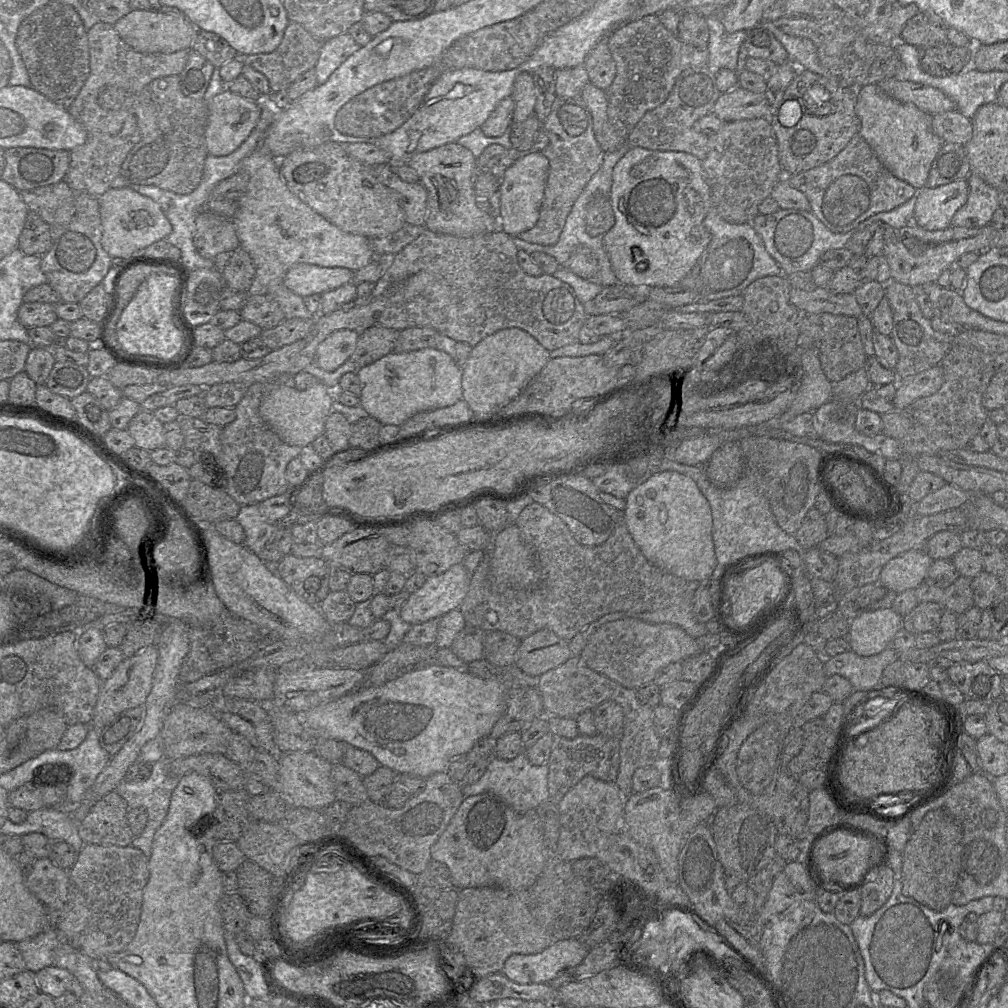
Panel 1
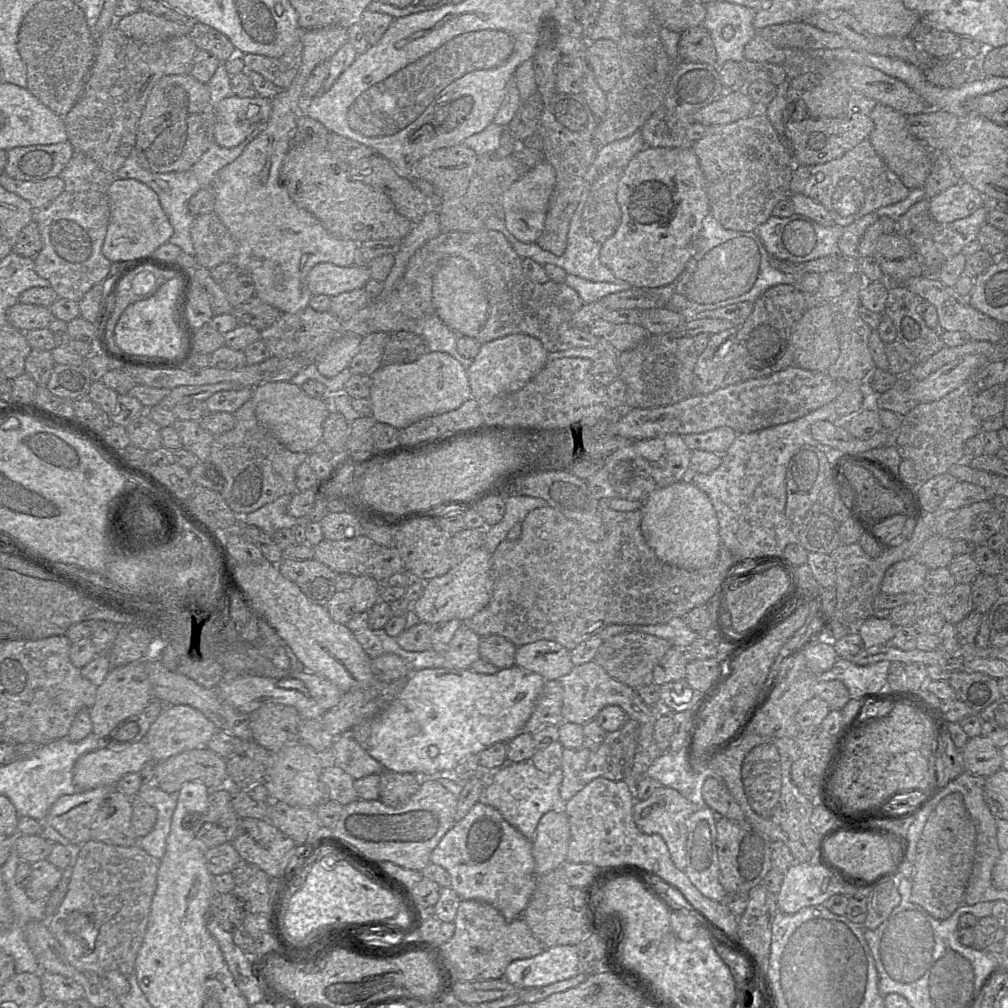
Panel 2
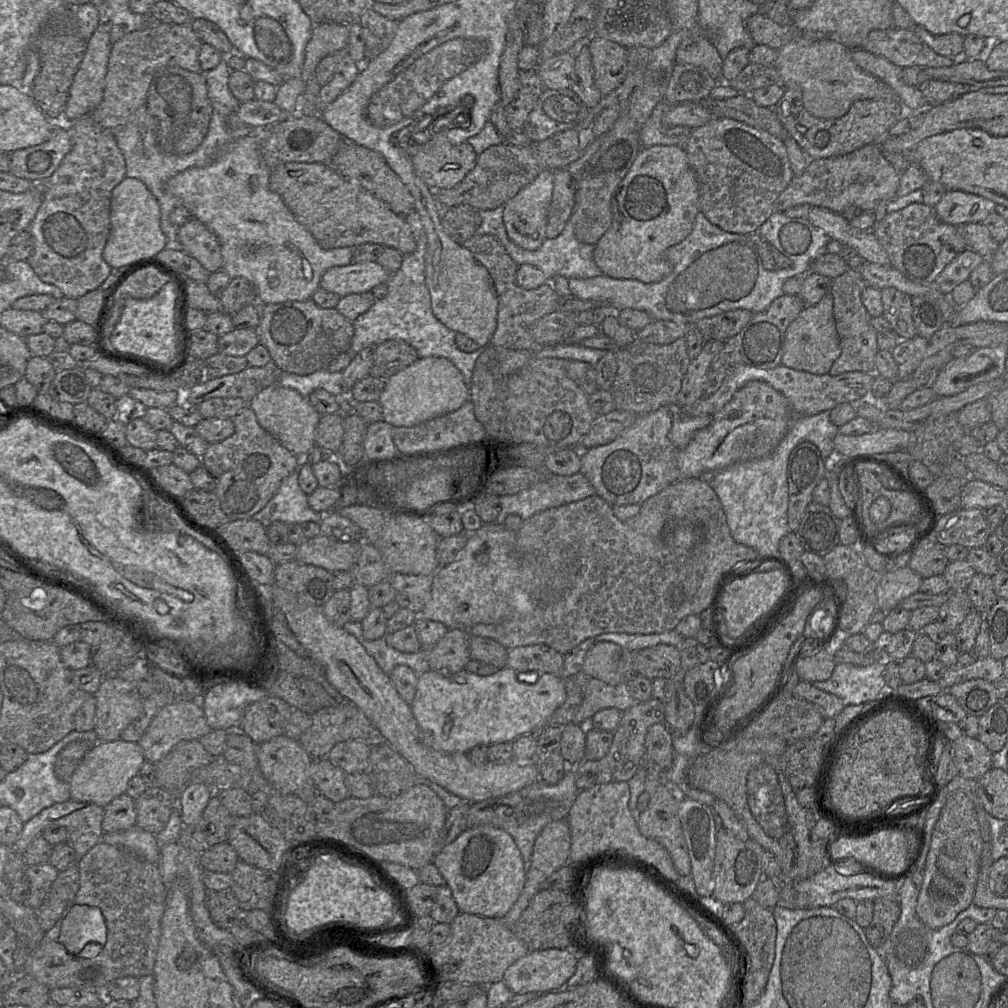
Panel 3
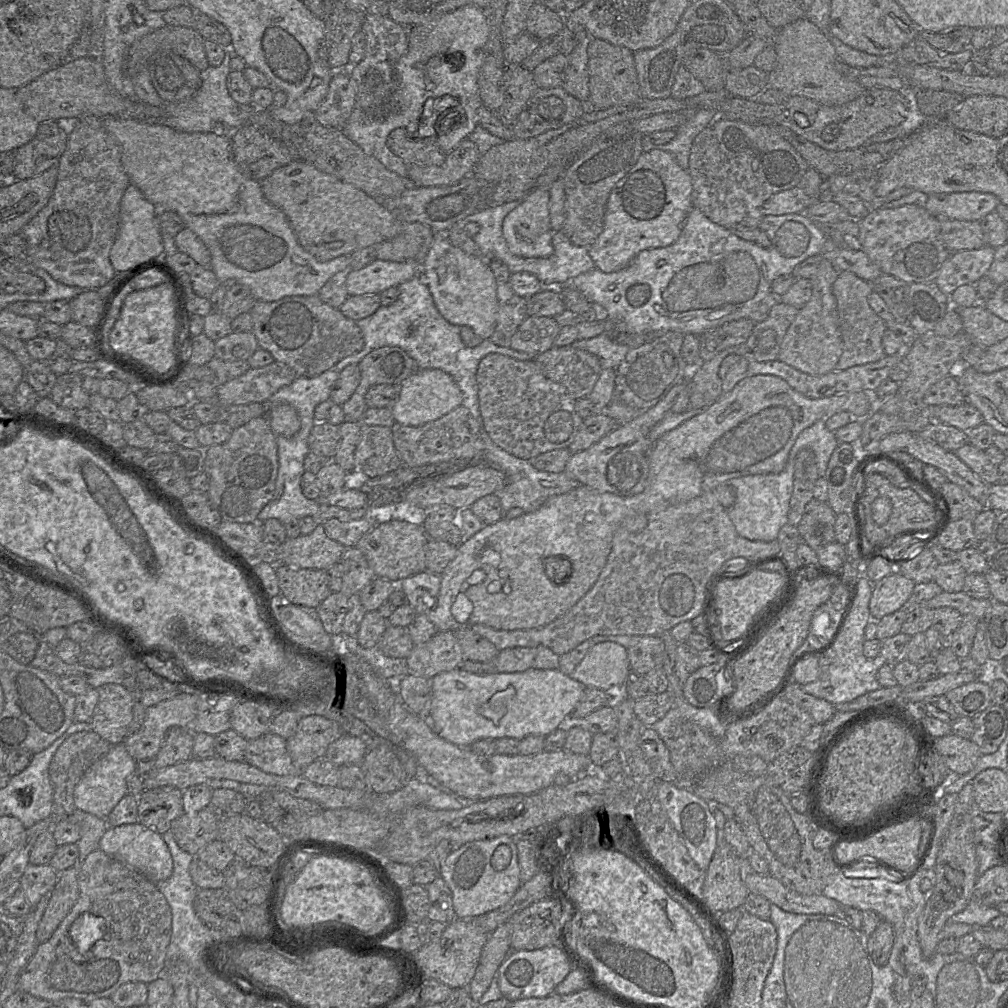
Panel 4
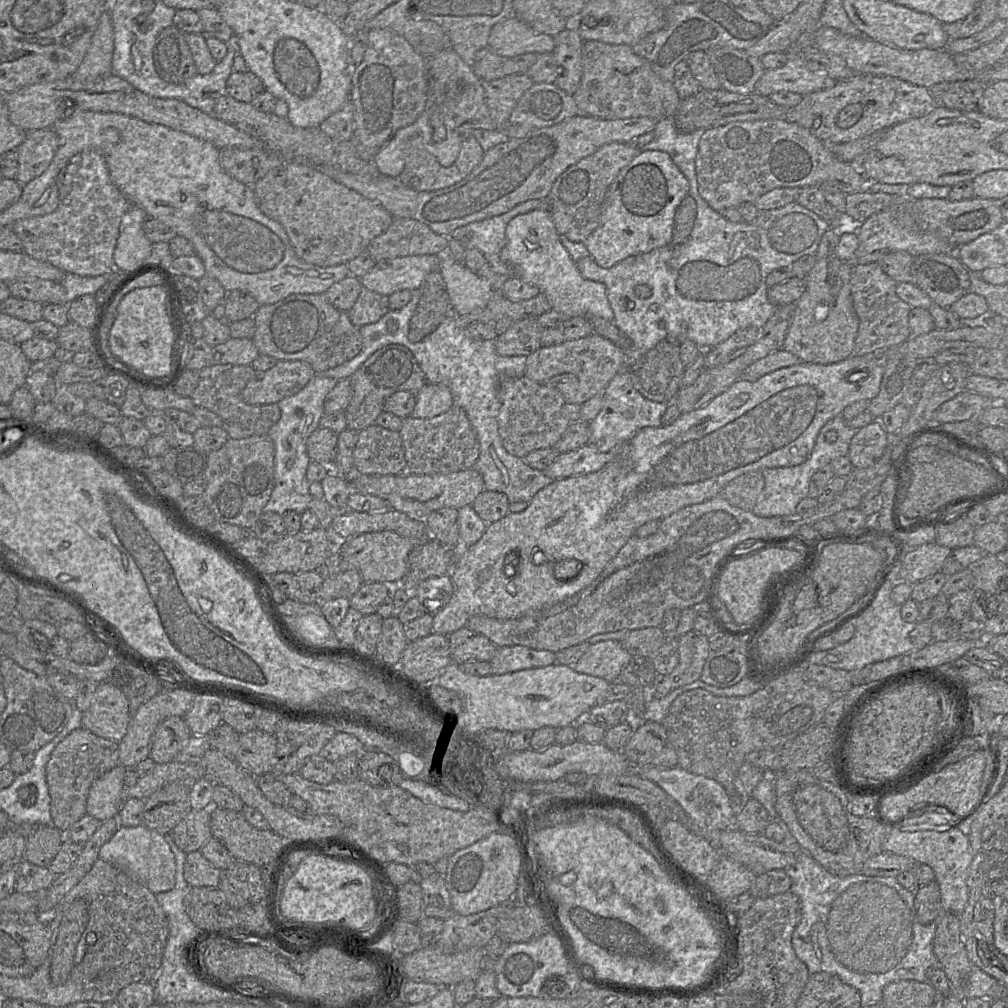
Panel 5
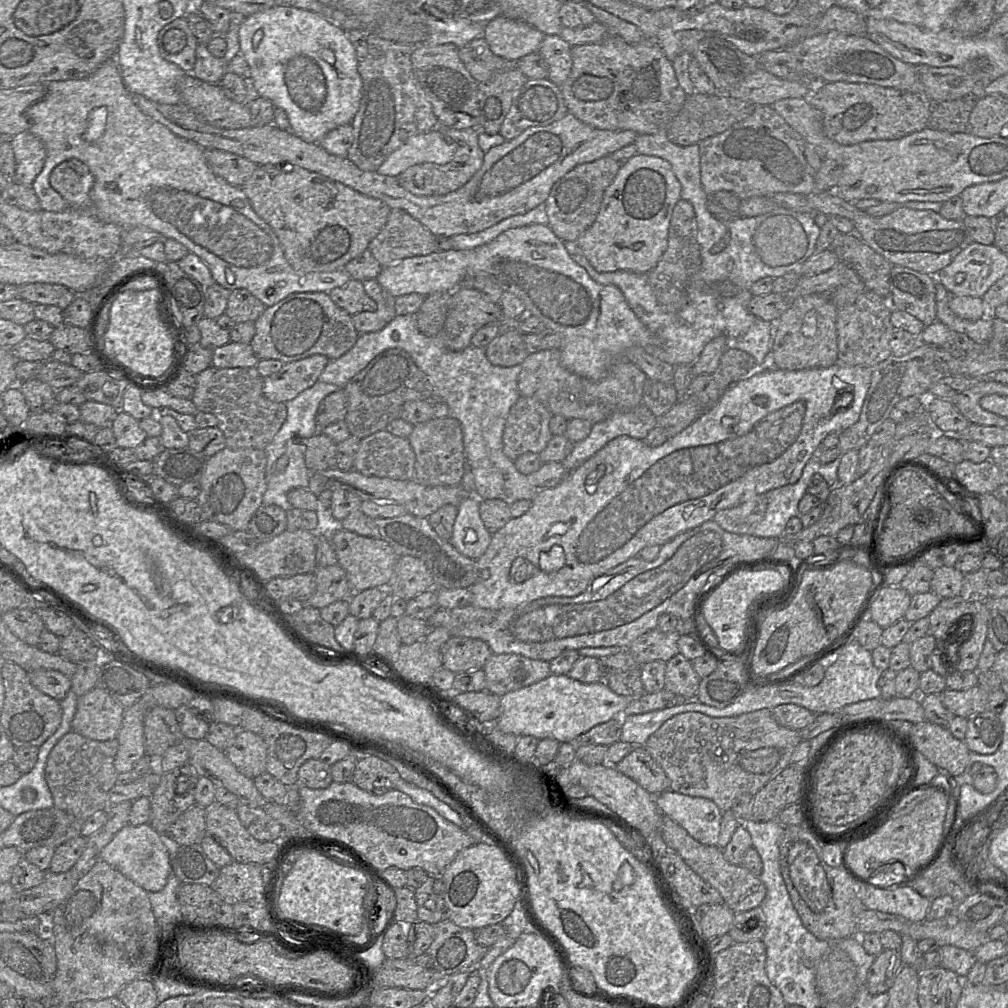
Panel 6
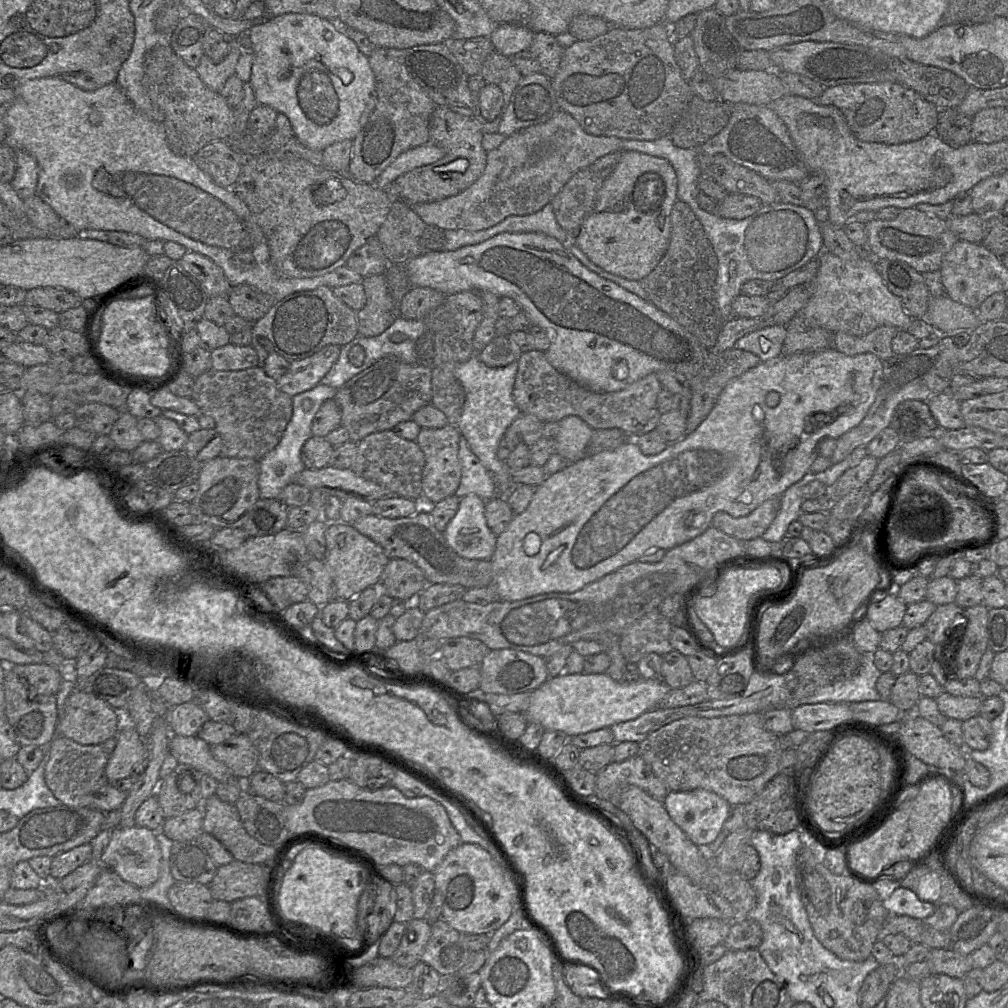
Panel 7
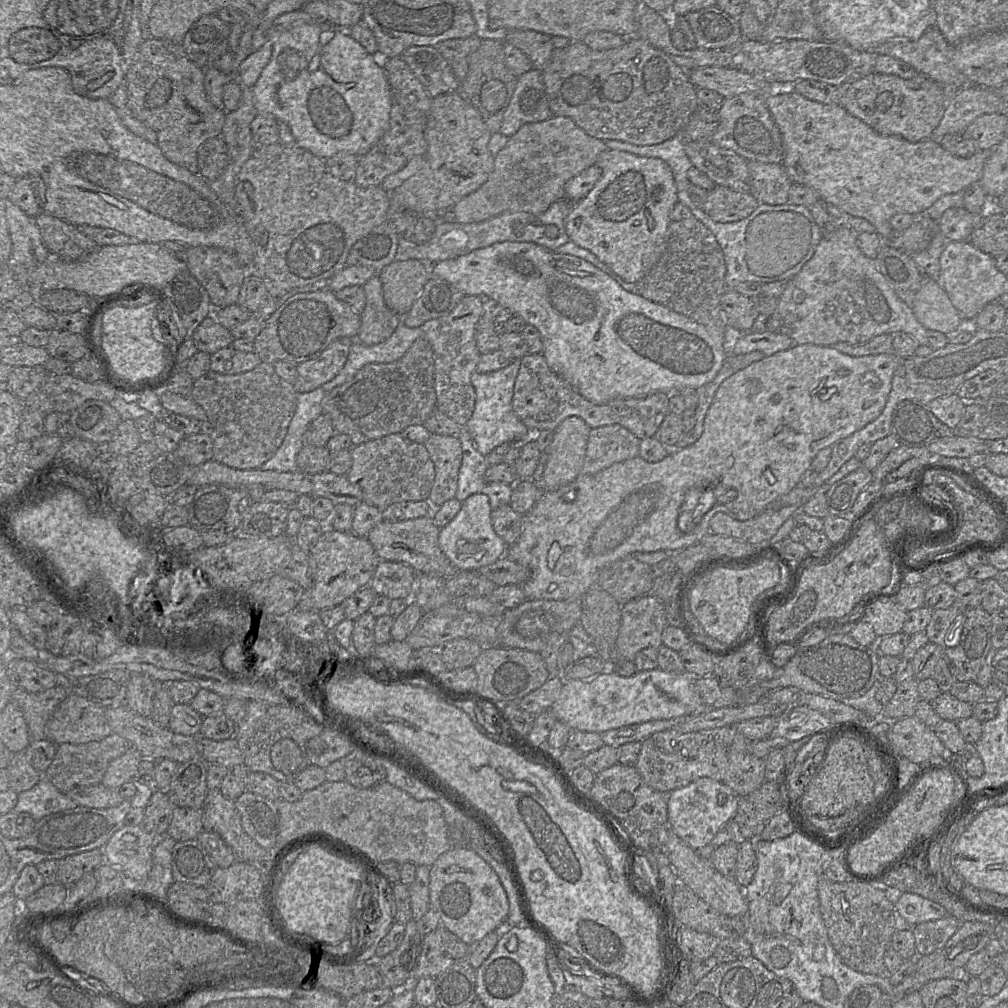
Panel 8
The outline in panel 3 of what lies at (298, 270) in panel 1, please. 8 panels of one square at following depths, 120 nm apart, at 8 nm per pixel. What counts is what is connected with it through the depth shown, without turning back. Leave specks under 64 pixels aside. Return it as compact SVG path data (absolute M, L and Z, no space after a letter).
M376 261L351 262L326 270L319 287L343 297L371 291L376 285L386 283L391 274Z

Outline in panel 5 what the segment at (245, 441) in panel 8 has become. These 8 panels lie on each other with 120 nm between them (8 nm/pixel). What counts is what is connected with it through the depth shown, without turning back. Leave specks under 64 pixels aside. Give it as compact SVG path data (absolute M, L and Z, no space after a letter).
M214 363L199 372L199 383L190 396L195 407L203 407L217 414L222 420L222 427L230 439L242 439L250 436L267 435L270 428L280 419L281 410L277 403L264 405L250 405L243 401L242 391L255 376L252 365L232 365Z

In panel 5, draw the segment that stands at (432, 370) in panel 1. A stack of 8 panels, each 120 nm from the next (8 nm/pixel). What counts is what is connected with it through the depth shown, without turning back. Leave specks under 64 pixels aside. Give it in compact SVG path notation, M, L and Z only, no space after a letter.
M426 382L415 394L416 404L411 413L411 417L430 419L450 410L455 404L450 390L441 384Z

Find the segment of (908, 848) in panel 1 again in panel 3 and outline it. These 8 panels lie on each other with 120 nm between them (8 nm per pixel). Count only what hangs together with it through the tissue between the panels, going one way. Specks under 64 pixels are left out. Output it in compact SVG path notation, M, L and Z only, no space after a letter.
M955 791L947 797L933 829L917 898L917 916L927 927L938 929L946 926L973 903L982 849L974 803L965 792Z

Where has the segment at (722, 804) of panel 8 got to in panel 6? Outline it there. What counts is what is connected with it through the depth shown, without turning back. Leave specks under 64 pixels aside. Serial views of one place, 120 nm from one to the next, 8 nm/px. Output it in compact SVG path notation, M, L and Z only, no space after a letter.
M668 789L655 797L655 803L696 841L717 846L722 812L717 805L703 797L693 797Z

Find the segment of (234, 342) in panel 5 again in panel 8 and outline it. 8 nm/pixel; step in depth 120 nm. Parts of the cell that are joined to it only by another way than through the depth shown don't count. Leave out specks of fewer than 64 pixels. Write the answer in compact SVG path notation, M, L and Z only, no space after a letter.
M229 346L211 354L210 370L222 374L239 374L254 369L260 363L255 352L242 352Z

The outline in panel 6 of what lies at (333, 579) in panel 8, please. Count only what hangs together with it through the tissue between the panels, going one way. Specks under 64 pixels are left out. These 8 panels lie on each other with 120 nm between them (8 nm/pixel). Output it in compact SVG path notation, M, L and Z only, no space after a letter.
M342 528L336 530L330 541L337 555L337 564L347 574L351 594L370 588L387 587L399 557L386 541L361 536Z

